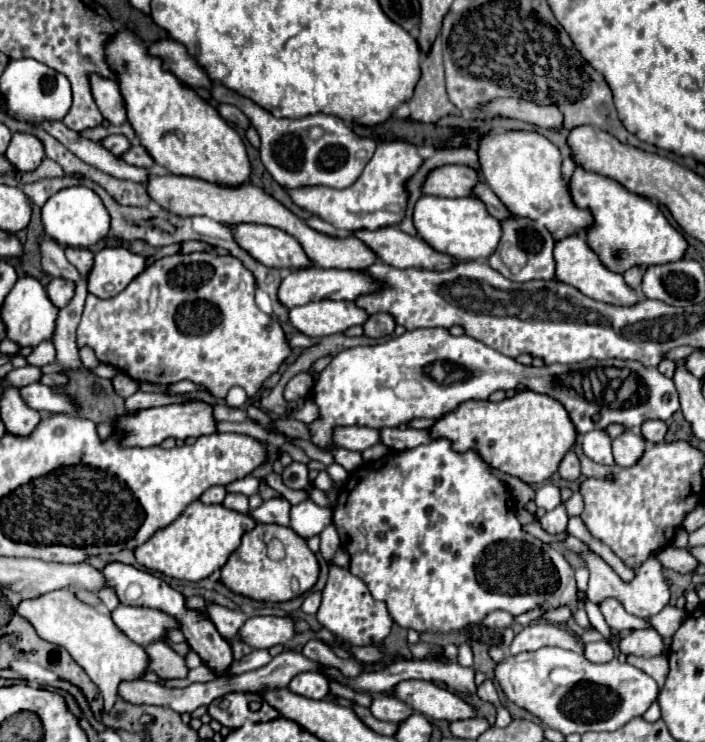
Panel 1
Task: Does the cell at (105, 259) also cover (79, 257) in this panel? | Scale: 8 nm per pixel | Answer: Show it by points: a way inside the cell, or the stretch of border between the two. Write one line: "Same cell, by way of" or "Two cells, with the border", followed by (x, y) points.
Two cells, with the border (86, 278), (88, 277), (88, 272), (90, 272), (90, 268), (92, 268), (95, 254)

